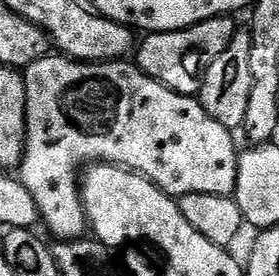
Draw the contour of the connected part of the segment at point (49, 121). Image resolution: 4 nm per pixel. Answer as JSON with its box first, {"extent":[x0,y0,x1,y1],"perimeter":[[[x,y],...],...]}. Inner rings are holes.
{"extent":[18,56,238,240],"perimeter":[[[49,56],[39,58],[34,64],[30,64],[23,71],[24,83],[26,84],[26,116],[24,117],[24,157],[21,158],[18,167],[18,177],[21,184],[34,196],[34,204],[38,204],[40,222],[53,235],[56,240],[67,240],[70,238],[82,238],[86,234],[86,219],[84,217],[84,205],[80,203],[80,192],[78,189],[78,171],[89,164],[98,162],[110,162],[114,166],[123,166],[134,174],[141,174],[143,178],[150,179],[158,189],[165,194],[179,199],[184,194],[202,192],[203,194],[226,194],[229,196],[236,193],[236,168],[238,147],[234,139],[233,131],[227,130],[218,120],[214,120],[200,103],[199,97],[190,94],[179,94],[170,88],[166,88],[158,80],[146,76],[140,67],[128,60],[117,60],[114,62],[77,62],[75,58],[63,56]]]}

